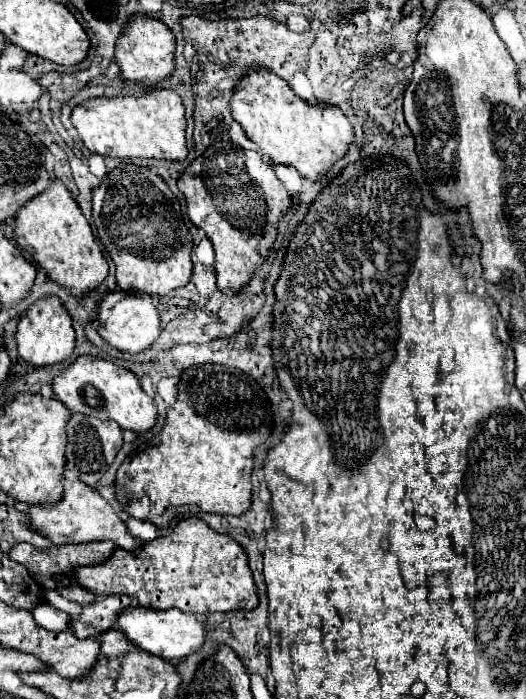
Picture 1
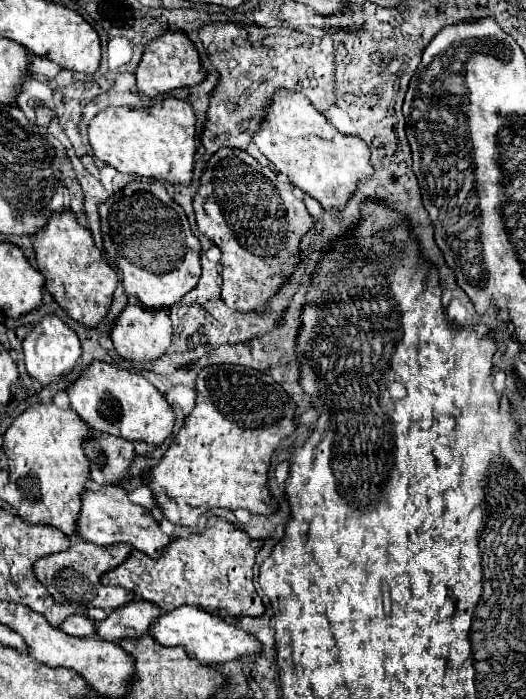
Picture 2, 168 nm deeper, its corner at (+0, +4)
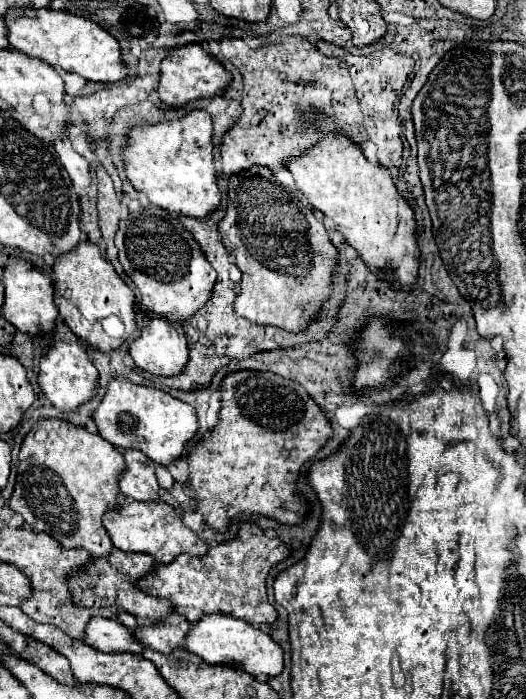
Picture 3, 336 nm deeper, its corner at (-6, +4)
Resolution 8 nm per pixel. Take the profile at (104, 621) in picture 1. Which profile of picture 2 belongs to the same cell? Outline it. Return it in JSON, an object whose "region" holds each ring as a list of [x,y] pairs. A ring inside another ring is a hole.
{"region":[[[133,601],[109,613],[109,617],[97,623],[97,635],[107,641],[141,639],[149,633],[149,627],[161,617],[161,609],[149,601]]]}

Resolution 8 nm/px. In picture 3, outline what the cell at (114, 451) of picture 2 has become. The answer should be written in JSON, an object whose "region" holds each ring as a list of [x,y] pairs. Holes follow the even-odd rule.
{"region":[[[123,451],[125,469],[119,473],[119,491],[135,501],[155,501],[159,497],[159,483],[155,479],[155,463],[141,451]]]}

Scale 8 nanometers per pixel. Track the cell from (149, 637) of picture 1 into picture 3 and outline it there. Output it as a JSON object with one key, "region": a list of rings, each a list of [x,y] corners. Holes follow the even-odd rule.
{"region":[[[203,615],[199,621],[189,625],[185,635],[187,651],[199,655],[205,663],[211,665],[239,665],[249,675],[257,677],[273,677],[283,671],[283,651],[281,647],[259,627],[253,627],[241,619],[231,615]]]}

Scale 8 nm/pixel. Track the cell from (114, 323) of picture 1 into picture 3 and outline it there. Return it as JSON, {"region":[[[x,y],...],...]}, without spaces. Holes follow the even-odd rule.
{"region":[[[153,317],[143,327],[139,339],[129,345],[135,365],[153,375],[179,375],[187,363],[187,341],[167,319]]]}

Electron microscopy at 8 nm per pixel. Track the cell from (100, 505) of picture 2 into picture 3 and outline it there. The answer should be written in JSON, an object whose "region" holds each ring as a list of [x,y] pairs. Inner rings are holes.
{"region":[[[121,501],[103,515],[103,527],[113,545],[121,551],[139,551],[155,557],[157,563],[171,563],[177,555],[205,555],[207,547],[199,535],[187,529],[175,509],[161,501]]]}

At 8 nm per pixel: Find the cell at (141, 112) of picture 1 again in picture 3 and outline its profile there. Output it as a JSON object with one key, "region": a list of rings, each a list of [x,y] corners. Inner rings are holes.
{"region":[[[193,109],[171,121],[131,127],[121,149],[127,179],[135,189],[145,191],[153,205],[159,205],[169,213],[205,221],[205,217],[215,211],[221,201],[217,171],[213,165],[211,129],[211,115],[205,109]]]}

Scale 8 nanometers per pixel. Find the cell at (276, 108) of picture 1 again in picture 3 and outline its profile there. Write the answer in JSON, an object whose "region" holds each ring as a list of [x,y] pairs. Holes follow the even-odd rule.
{"region":[[[337,131],[323,135],[321,141],[303,155],[289,157],[285,165],[309,205],[335,223],[335,229],[357,249],[371,271],[391,265],[393,277],[401,285],[409,285],[417,279],[419,263],[413,211],[397,193],[387,167],[367,161],[361,147]]]}

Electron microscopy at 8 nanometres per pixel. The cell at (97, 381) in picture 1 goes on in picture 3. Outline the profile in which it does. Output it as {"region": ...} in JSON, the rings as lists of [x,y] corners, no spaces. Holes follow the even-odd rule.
{"region":[[[125,377],[109,379],[107,393],[95,409],[93,421],[105,441],[121,449],[139,449],[159,465],[169,465],[179,459],[185,443],[197,433],[197,417],[191,405],[171,397],[167,391],[137,385]]]}

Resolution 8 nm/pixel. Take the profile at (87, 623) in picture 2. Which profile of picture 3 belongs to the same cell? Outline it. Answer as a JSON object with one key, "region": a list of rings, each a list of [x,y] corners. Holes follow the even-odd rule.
{"region":[[[95,617],[91,623],[87,623],[87,631],[83,631],[83,643],[89,647],[95,647],[97,651],[109,653],[109,651],[131,651],[141,655],[141,645],[133,639],[131,631],[121,625],[115,619]]]}

